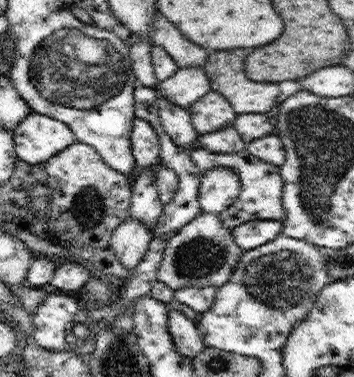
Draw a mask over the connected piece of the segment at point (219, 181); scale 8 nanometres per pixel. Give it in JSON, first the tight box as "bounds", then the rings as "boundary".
{"bounds":[198,166,241,215],"boundary":[[[215,166],[201,173],[198,187],[201,210],[218,215],[227,210],[241,193],[239,173],[230,166]]]}

